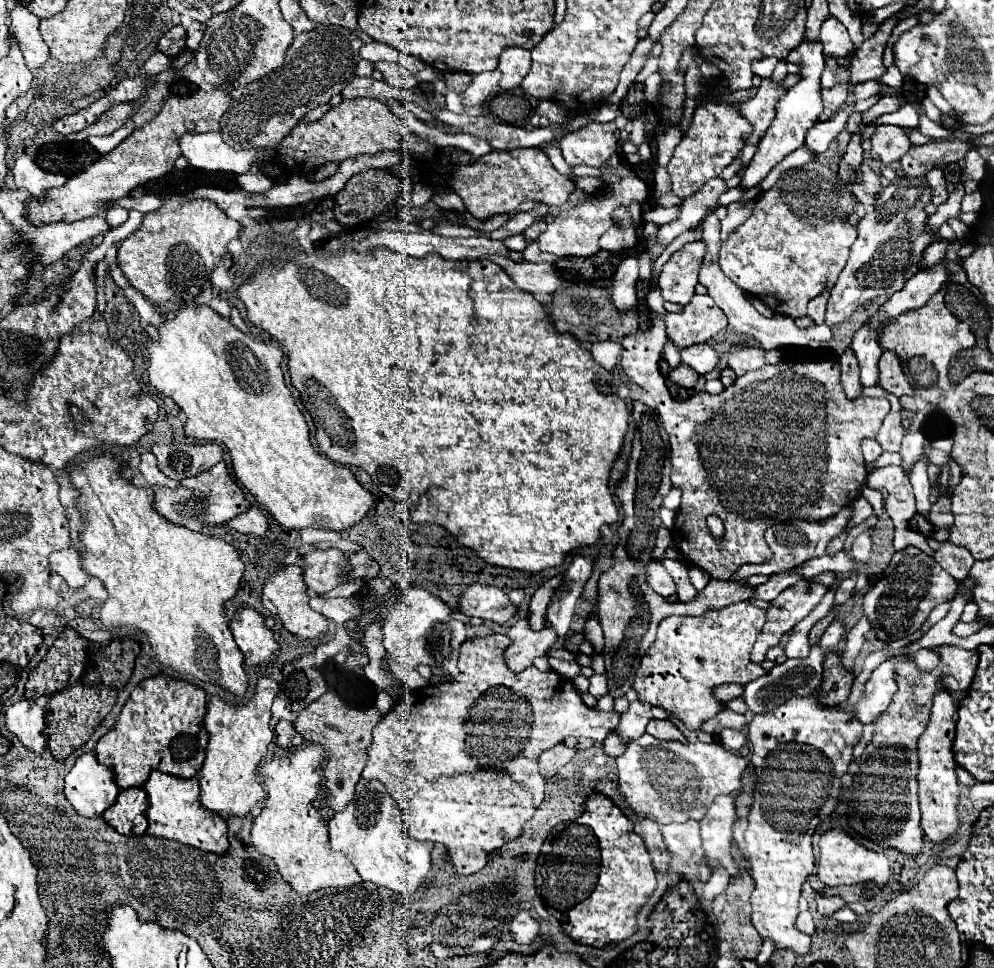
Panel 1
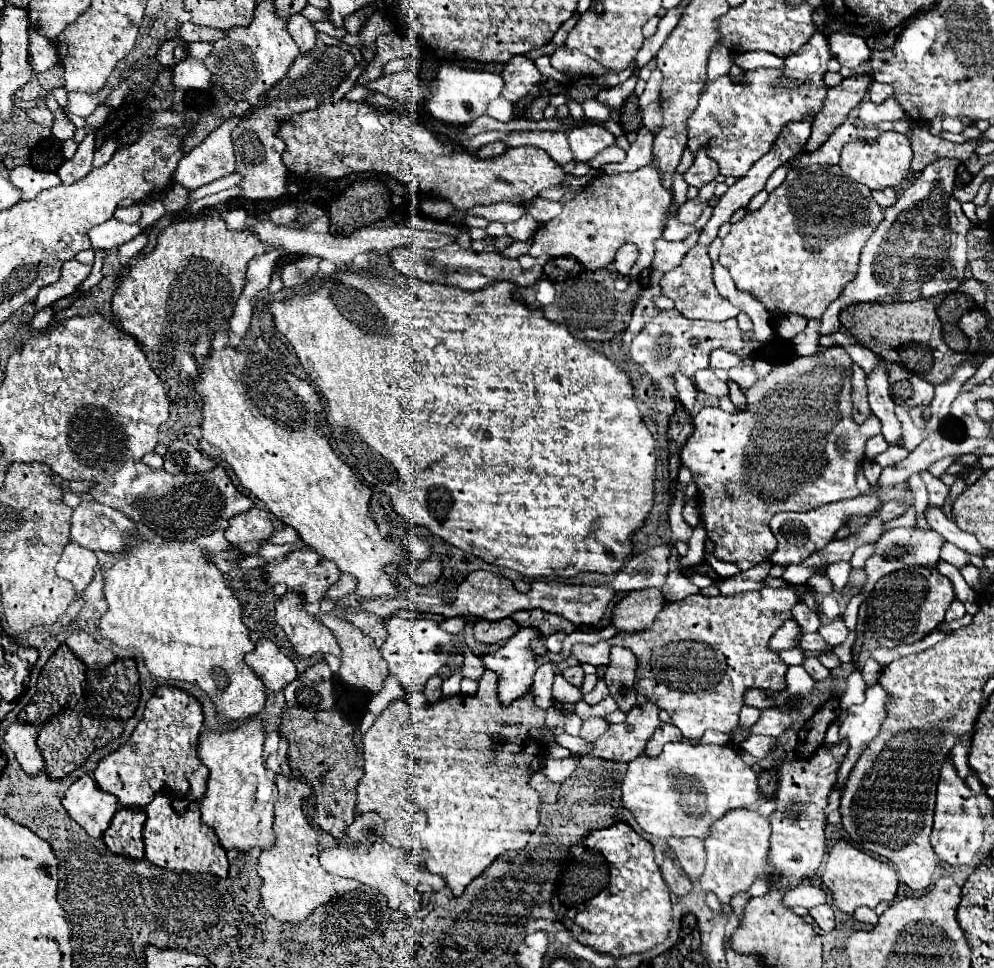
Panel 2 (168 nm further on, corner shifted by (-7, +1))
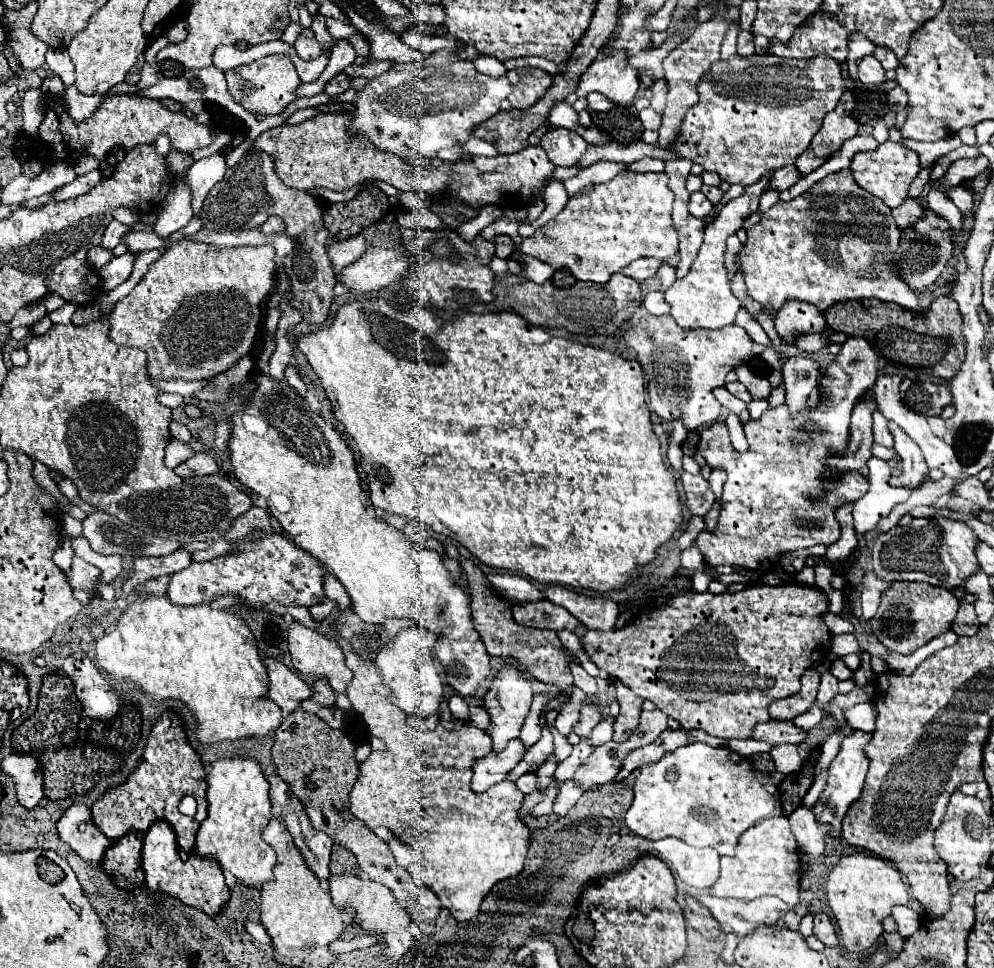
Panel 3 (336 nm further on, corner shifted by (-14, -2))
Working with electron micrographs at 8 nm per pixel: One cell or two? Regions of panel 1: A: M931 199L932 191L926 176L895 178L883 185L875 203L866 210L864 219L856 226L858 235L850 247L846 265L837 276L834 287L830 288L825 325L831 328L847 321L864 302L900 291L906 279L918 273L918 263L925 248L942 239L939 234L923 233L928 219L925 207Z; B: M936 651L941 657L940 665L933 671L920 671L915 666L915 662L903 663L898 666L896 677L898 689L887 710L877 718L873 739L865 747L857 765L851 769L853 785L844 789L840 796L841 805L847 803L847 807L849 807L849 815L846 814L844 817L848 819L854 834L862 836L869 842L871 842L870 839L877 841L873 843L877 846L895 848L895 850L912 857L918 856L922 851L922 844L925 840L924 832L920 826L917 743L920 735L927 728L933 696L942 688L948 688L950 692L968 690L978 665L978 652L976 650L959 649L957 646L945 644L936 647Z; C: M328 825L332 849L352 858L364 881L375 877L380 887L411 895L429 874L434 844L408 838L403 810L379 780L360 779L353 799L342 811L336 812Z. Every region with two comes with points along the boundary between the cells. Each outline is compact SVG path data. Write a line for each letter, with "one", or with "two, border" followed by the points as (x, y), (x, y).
A: one
B: one
C: one

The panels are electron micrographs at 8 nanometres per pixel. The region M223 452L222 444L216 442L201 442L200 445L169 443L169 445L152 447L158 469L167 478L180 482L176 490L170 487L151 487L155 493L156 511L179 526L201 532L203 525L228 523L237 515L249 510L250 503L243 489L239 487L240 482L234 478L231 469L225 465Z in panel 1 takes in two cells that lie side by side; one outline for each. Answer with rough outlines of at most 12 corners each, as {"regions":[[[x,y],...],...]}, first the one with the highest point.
{"regions":[[[216,442],[155,445],[157,467],[181,482],[223,460]],[[225,461],[173,490],[156,511],[179,526],[228,523],[249,510]]]}

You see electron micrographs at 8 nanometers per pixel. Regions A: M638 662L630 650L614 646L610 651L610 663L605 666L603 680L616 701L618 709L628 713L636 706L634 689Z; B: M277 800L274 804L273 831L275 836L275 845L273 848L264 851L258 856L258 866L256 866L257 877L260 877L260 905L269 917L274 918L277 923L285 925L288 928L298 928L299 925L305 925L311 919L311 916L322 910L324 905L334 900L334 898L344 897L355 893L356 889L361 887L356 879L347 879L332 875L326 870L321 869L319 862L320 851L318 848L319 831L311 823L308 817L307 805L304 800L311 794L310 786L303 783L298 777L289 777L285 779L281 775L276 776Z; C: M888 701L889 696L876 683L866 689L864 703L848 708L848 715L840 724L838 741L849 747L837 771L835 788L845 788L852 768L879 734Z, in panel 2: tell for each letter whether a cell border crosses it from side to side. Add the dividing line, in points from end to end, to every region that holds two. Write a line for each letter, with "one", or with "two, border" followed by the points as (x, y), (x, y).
A: one
B: one
C: one

